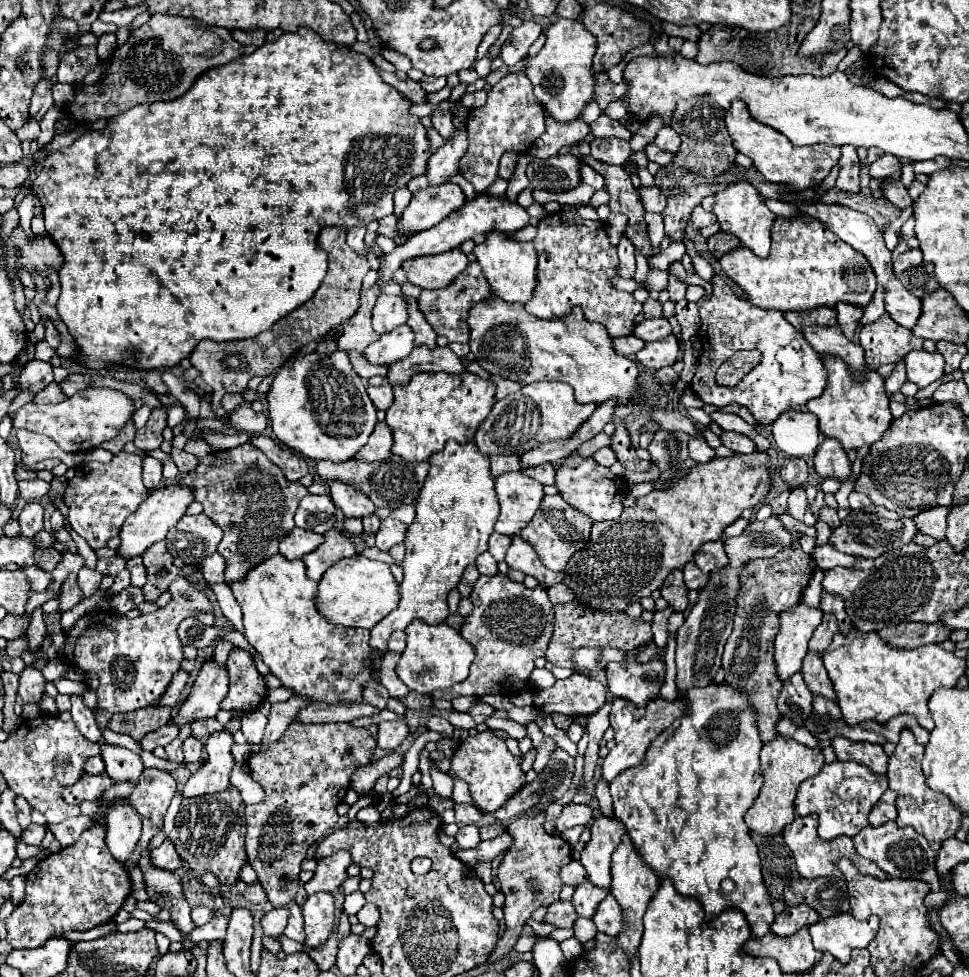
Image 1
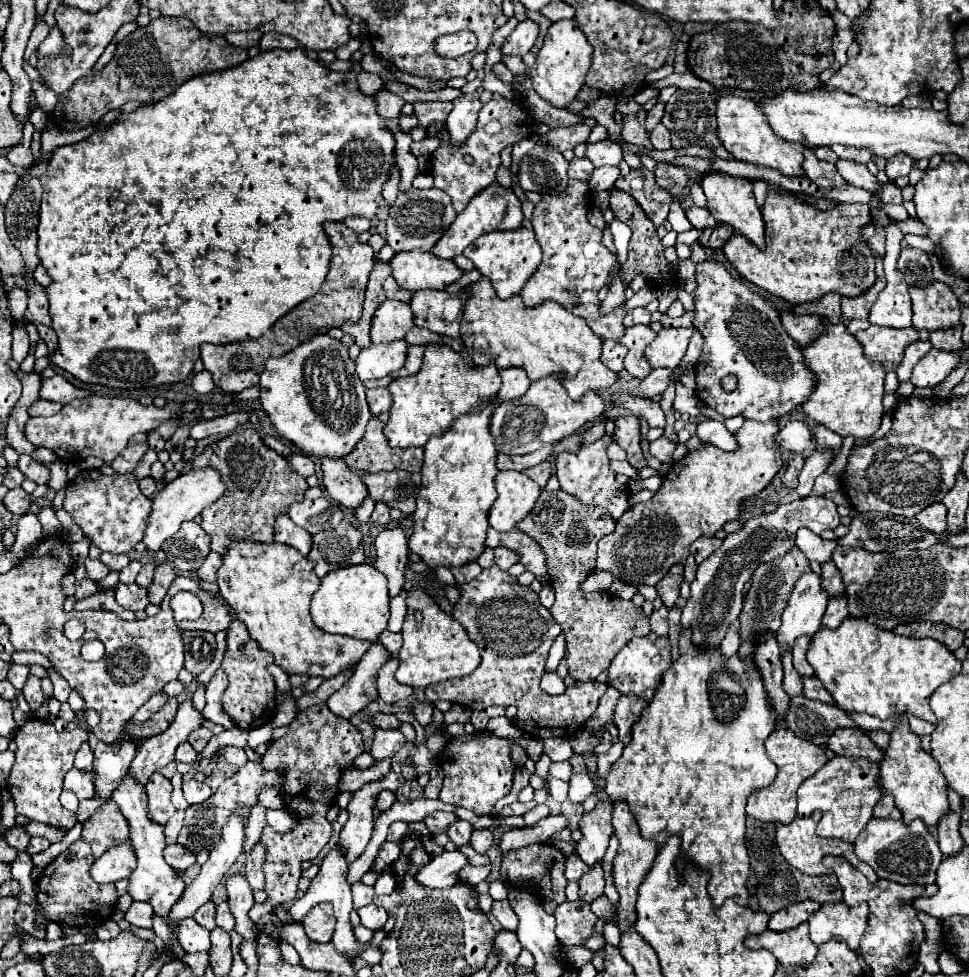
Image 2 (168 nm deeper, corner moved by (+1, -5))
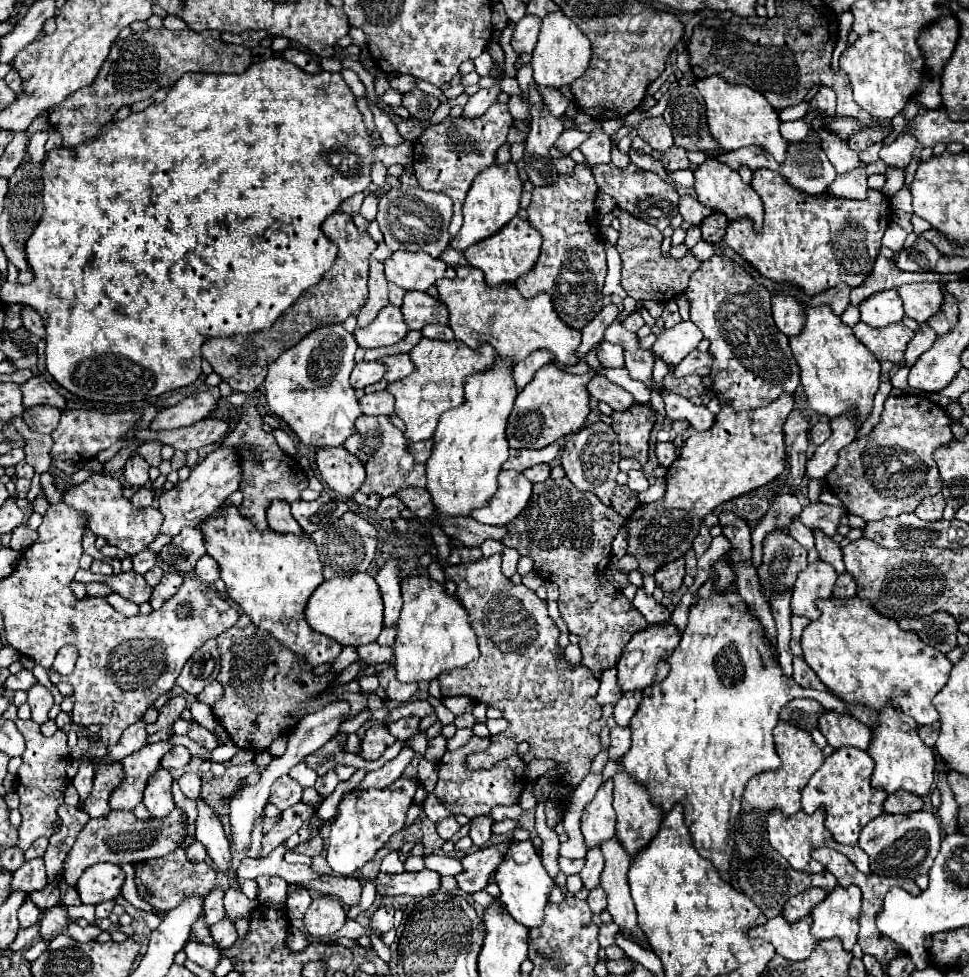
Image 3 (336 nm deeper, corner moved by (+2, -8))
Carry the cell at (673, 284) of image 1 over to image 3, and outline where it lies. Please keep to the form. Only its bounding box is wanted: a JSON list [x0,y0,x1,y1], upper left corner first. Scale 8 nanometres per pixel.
[662,299,682,327]

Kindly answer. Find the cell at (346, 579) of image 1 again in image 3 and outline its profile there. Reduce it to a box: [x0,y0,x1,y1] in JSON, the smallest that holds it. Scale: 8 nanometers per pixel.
[306,573,384,647]

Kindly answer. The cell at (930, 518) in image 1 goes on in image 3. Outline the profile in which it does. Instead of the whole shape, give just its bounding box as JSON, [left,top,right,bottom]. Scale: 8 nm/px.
[914,493,944,521]

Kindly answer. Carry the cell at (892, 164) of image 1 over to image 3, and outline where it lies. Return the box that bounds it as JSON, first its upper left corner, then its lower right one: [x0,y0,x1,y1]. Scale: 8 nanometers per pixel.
[880,137,914,169]

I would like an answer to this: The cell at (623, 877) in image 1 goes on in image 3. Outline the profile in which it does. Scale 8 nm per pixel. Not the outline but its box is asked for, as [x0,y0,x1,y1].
[614,773,664,857]

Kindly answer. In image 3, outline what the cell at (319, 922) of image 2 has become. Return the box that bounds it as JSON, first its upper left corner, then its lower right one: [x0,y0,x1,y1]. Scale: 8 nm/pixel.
[304,897,346,937]

